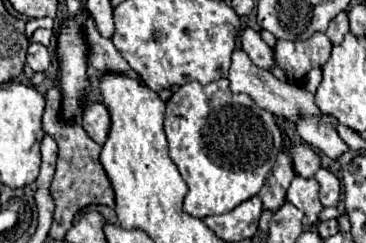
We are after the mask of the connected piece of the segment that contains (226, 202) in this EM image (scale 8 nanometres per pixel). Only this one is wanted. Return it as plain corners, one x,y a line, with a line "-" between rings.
216,80
210,84
188,82
180,86
166,102
164,132
170,144
170,158
178,166
182,178
188,184
184,198
184,212
196,218
210,214
226,214
244,200
256,196
264,186
264,178
272,168
276,152
282,146
282,132
270,112
258,110
256,102
246,94
234,94
228,88
228,80

